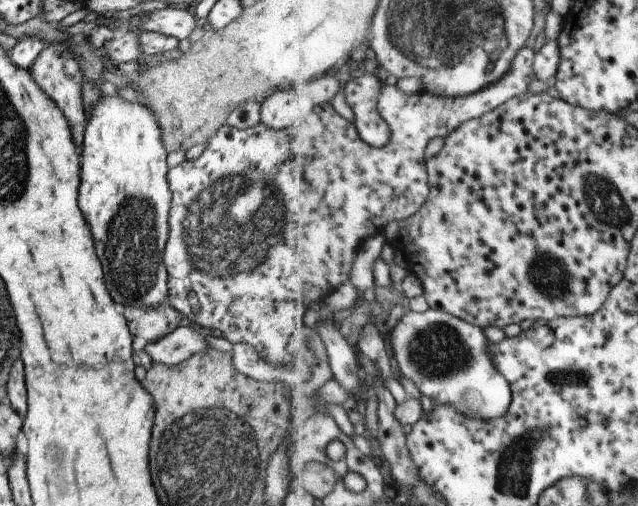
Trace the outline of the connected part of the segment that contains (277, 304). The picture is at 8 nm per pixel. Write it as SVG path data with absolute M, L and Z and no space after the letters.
M524 47L514 59L513 67L508 75L500 82L494 83L493 86L486 87L484 91L474 95L466 95L466 97L436 97L430 93L418 91L412 95L406 95L400 87L396 85L388 85L382 91L382 97L378 99L378 111L380 117L384 117L384 121L390 128L392 137L390 143L386 143L386 147L378 149L378 147L370 147L364 143L361 132L358 131L356 123L350 123L348 119L344 119L330 103L315 106L312 113L308 115L306 121L296 121L291 123L288 129L270 129L262 122L246 129L236 129L224 124L219 127L214 135L206 142L206 146L197 159L178 163L167 171L167 186L171 193L170 207L167 213L167 238L163 247L162 261L166 268L167 283L167 301L168 305L178 311L184 318L184 323L192 326L200 325L206 329L213 329L215 334L222 335L228 343L231 344L248 344L254 347L256 353L272 365L285 365L287 372L292 380L296 380L299 375L304 373L304 368L311 365L311 359L304 355L306 351L306 323L304 317L308 313L308 303L316 305L331 295L340 285L350 280L350 275L354 269L354 261L356 261L358 251L361 249L362 243L369 237L374 237L378 233L382 234L385 227L390 222L401 222L404 219L410 219L422 209L422 206L431 197L431 185L429 180L429 168L426 167L428 160L426 159L426 151L429 143L437 137L447 139L453 131L456 131L463 123L480 119L484 115L488 115L490 111L497 110L503 103L506 103L513 97L524 95L528 92L528 85L531 81L537 79L533 64L537 53L534 53L530 47Z

